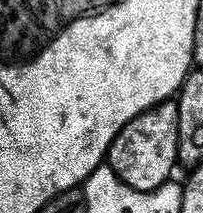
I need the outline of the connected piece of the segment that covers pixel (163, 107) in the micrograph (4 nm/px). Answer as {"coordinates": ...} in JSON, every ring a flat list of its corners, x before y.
{"coordinates":[[175,100,161,101,155,109,140,113,110,143,106,163,130,187,138,191,158,188,173,176,172,168,177,168,178,151,178,107]]}

